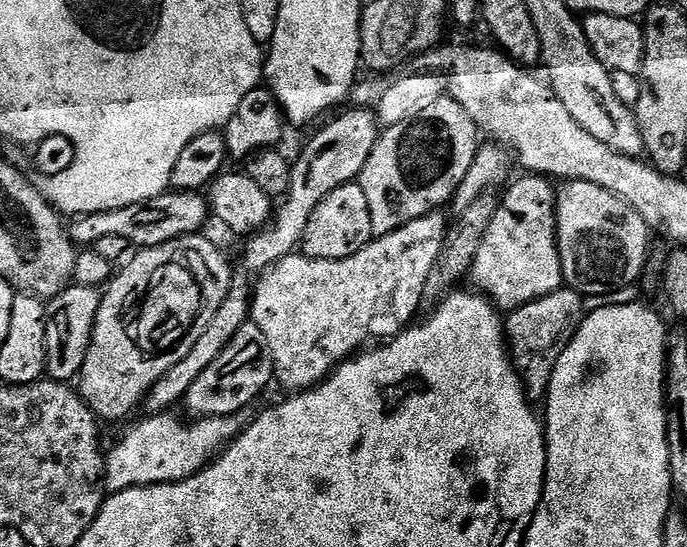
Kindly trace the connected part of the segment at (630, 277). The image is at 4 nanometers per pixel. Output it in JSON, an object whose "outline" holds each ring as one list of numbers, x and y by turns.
{"outline":[[565,180,556,194,556,245,564,271,564,284,585,298,608,296,628,288,644,272,648,260,648,224,622,198,594,186,594,182]]}

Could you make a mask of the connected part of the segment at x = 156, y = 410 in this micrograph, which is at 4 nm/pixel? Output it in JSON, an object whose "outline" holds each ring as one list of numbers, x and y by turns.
{"outline":[[240,282,233,283,231,292,224,299,224,304,218,306,218,314,214,314,214,322,210,322,210,326,206,326,206,334,202,334,202,338,198,338,194,350,190,350,190,354,186,354,186,358,182,358,182,362,178,362,178,366,170,366,166,375,149,390,146,397,146,408,149,408,147,411,152,414,164,414,173,409,170,407,179,400,181,403,187,397,190,386,194,386,194,382,198,382,198,377,210,367,210,362,214,362,214,358,218,358,218,354,222,354,222,350,226,350,226,346,230,346,234,334,238,334,238,330,242,330,242,326,249,323,251,311,249,285,246,286]]}

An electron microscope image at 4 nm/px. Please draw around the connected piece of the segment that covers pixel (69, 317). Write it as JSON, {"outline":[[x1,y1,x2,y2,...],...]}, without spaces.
{"outline":[[73,283,47,301,48,321,46,322,46,362,44,363,47,379,72,382,79,377,82,366,86,362,86,354,90,350,101,295,100,288]]}

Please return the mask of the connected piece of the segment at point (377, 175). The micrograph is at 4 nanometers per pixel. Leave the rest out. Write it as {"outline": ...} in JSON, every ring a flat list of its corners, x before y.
{"outline":[[447,94,418,110,414,118,387,125,358,177,370,205,373,237,385,236,418,218,441,211,443,204,451,205,481,146,482,133,474,118]]}

